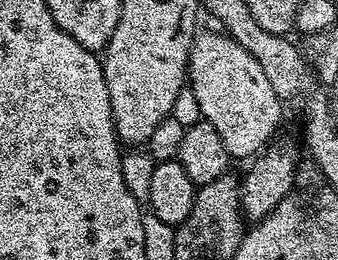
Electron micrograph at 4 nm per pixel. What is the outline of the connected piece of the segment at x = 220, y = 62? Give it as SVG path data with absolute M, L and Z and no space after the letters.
M198 32L194 36L189 52L187 85L195 99L199 99L202 118L219 131L219 139L223 139L223 147L227 147L230 158L252 158L278 136L283 102L275 95L267 75L263 75L263 67L255 63L252 55L239 47L232 37L216 32Z

